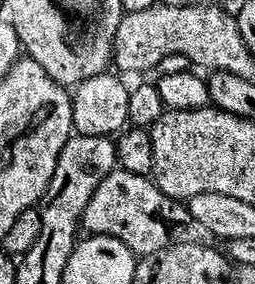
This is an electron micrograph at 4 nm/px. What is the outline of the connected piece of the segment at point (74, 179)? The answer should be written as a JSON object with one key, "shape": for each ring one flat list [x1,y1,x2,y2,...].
{"shape":[[74,135,68,139,51,179,51,190,57,191,57,195,41,214,40,240,37,243,41,252,56,251,62,261,73,255,78,245,76,233,81,228,85,209,92,203,94,192,100,190,102,177,111,174,118,164,119,150,111,138]]}

